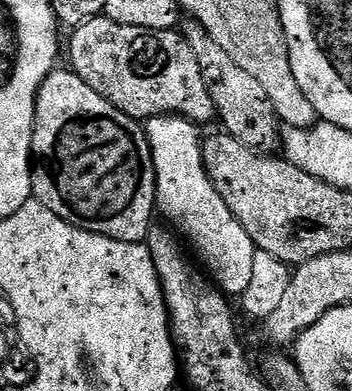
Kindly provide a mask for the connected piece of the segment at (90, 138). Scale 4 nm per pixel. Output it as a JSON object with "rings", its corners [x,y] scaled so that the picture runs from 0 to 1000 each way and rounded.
{"rings":[[[173,176],[139,187],[105,238],[94,506],[227,588],[341,619],[409,621],[446,537],[446,442],[412,325],[327,276],[205,176]]]}

